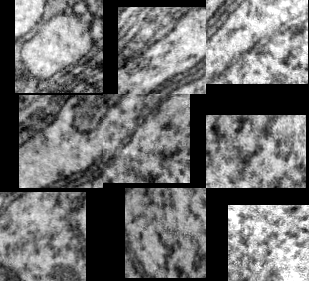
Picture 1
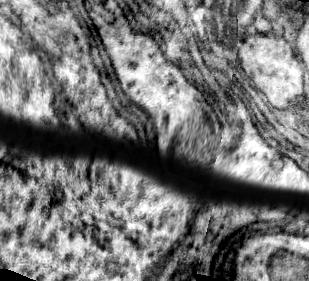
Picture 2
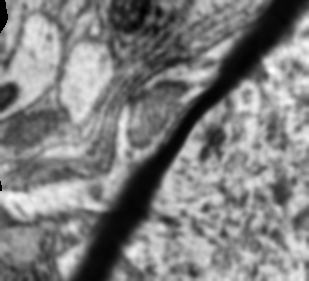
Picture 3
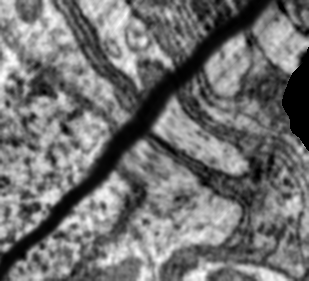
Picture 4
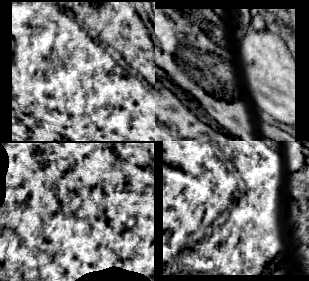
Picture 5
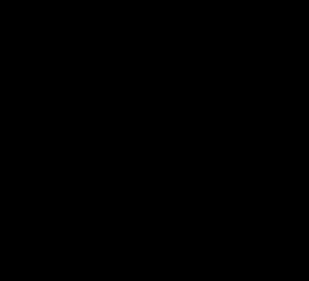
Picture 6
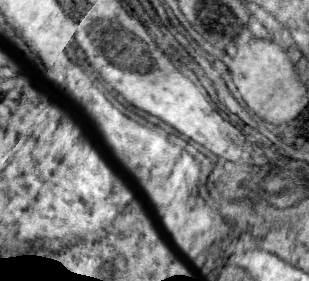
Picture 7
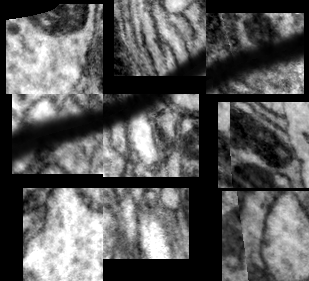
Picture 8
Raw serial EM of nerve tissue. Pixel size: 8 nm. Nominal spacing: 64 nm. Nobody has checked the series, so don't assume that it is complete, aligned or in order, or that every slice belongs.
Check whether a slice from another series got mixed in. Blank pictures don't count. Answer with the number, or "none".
8

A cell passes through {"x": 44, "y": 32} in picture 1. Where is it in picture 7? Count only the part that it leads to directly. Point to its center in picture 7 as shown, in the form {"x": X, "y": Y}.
{"x": 264, "y": 78}

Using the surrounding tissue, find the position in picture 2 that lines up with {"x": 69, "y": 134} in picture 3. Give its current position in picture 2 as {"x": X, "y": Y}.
{"x": 291, "y": 123}

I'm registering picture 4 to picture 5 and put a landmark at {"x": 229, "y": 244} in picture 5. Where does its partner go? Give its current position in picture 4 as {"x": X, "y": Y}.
{"x": 129, "y": 238}

